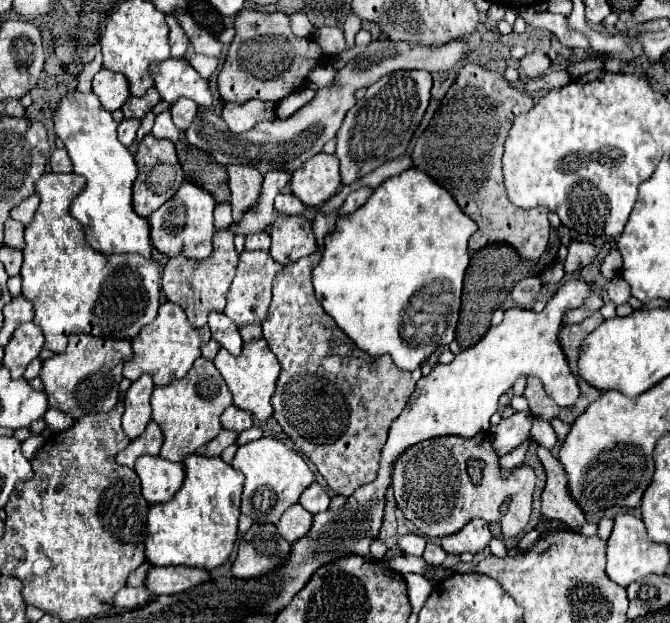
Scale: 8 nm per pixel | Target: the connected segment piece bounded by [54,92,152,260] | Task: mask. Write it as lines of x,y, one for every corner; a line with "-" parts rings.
70,92
54,114
54,130
62,138
72,164
74,174
86,178
84,190
72,200
70,214
84,226
88,244
104,256
138,254
146,260
152,258
152,240
146,218
140,218
132,210
132,184
136,180
134,156
116,138
116,122
110,112
100,106
94,92
80,94

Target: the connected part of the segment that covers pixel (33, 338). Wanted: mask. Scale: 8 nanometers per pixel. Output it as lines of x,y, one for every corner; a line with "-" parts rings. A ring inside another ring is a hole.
20,324
10,342
4,348
4,366
10,370
12,378
22,378
26,366
40,354
44,348
44,334
42,330
34,324

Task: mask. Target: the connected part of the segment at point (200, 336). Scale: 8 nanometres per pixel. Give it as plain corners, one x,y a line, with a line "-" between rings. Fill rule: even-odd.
164,302
158,310
154,322
144,326
140,334
132,340
134,358
124,368
124,376
128,380
138,380
140,374
150,374
156,386
166,386
172,378
184,378
192,368
194,360
202,356
202,346
210,340
208,326
192,328
184,310
174,302

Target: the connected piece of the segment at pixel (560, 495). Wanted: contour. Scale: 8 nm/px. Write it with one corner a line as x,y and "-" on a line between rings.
538,446
538,458
542,460
547,477
541,495
542,516
560,520
568,528
580,528
586,524
586,516
582,508
578,508
578,502
570,496
570,488
566,488
566,472
562,472
560,460
544,446

